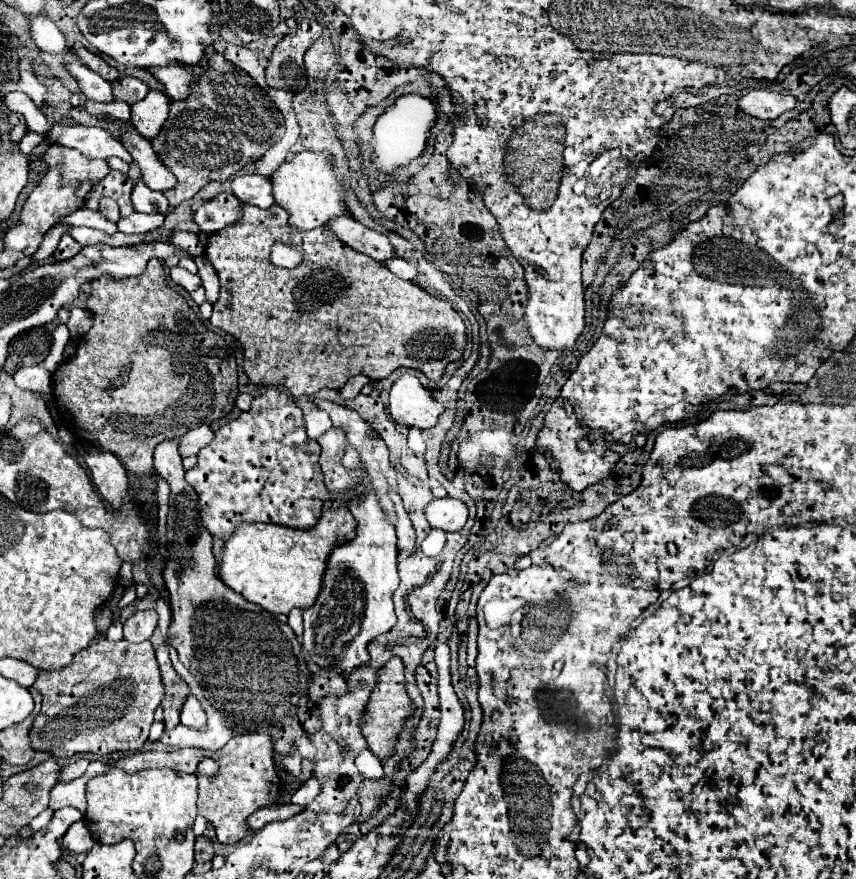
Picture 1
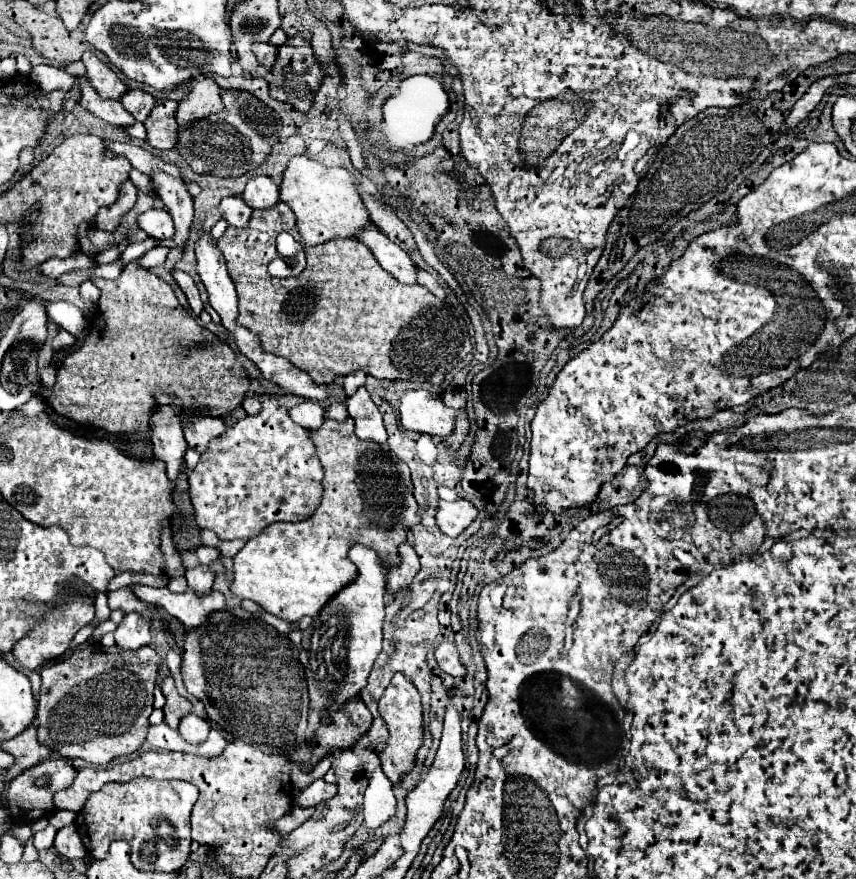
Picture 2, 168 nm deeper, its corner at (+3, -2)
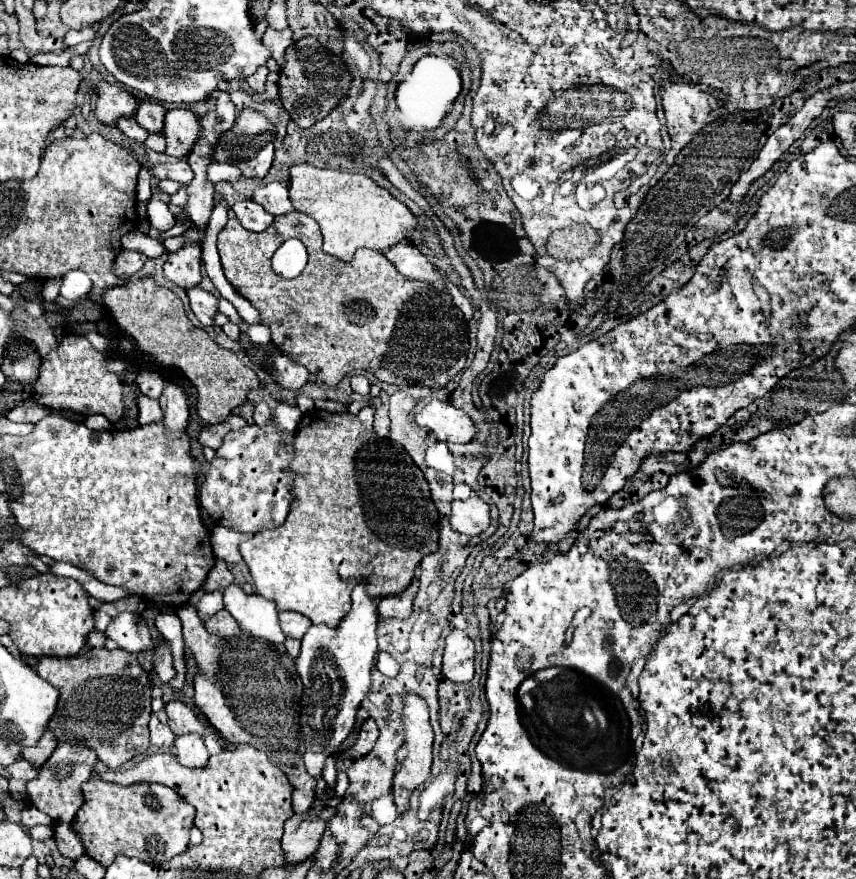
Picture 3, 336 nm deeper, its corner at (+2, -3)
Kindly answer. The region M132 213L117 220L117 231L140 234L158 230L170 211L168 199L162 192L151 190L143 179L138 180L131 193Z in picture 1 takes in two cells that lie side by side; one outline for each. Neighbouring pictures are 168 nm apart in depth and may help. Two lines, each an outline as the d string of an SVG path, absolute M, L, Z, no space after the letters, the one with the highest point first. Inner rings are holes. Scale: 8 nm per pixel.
M143 179L138 180L131 193L133 211L141 213L168 213L170 205L162 192L151 190Z
M132 211L117 220L117 231L123 234L140 234L158 230L165 222L165 213L141 213Z

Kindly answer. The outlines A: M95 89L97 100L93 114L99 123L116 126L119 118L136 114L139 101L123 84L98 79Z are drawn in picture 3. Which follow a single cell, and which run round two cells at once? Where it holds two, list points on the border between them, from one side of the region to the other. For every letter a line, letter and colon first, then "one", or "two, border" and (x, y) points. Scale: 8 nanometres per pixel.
A: one

